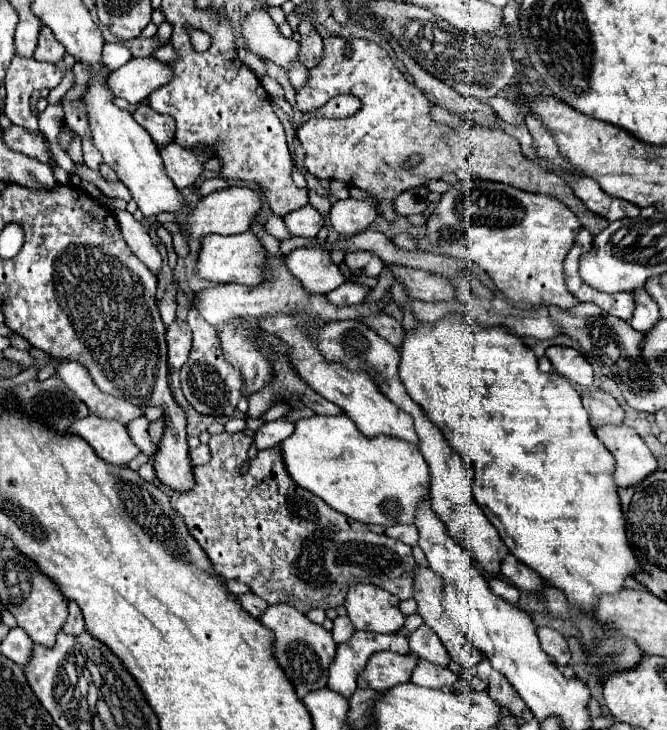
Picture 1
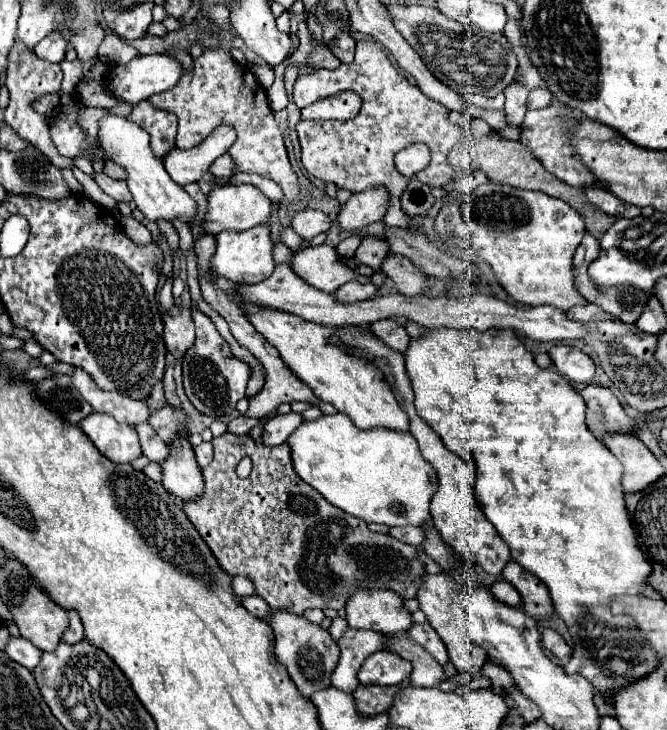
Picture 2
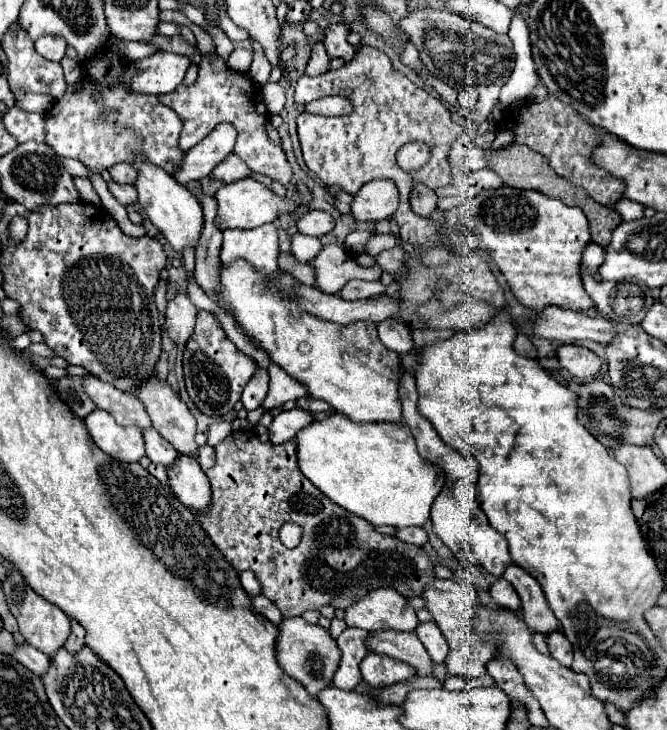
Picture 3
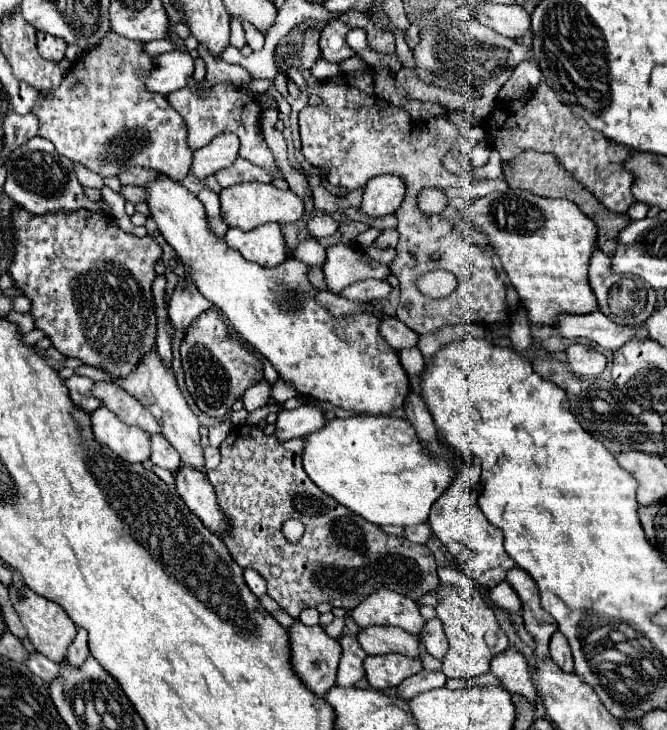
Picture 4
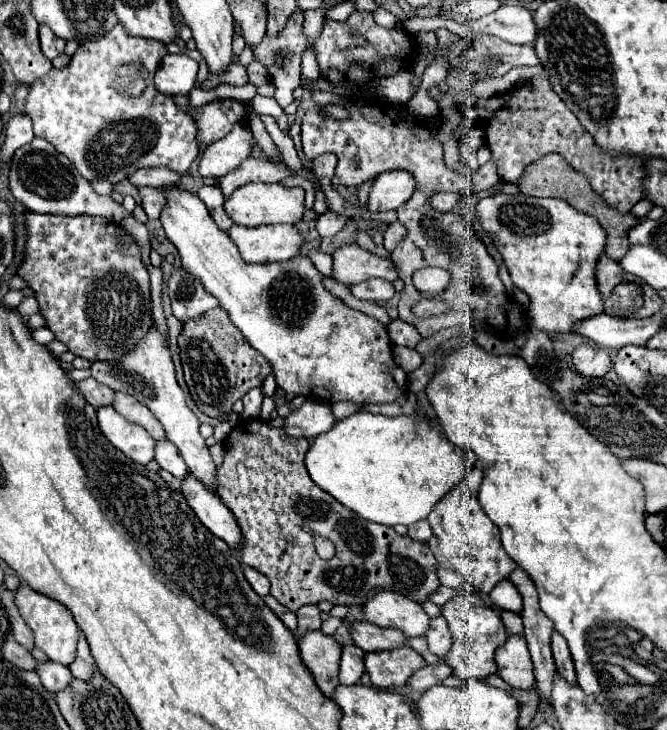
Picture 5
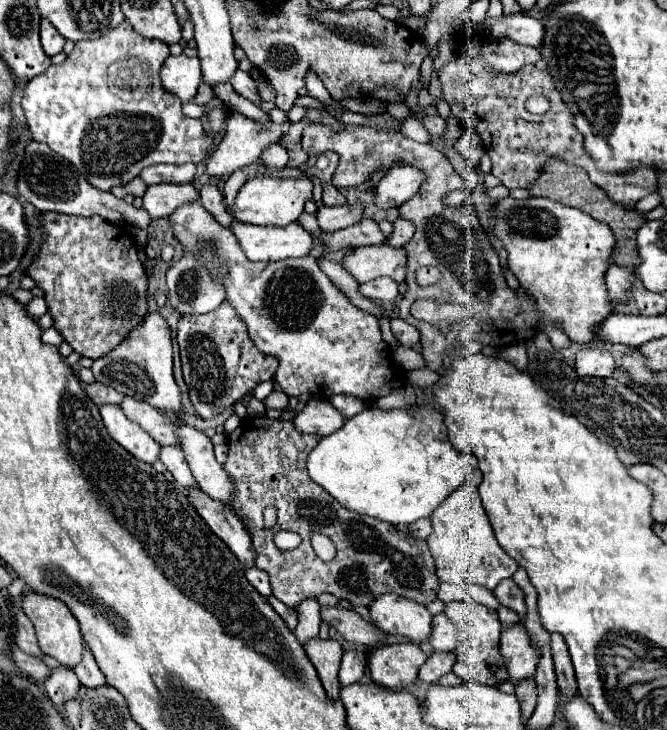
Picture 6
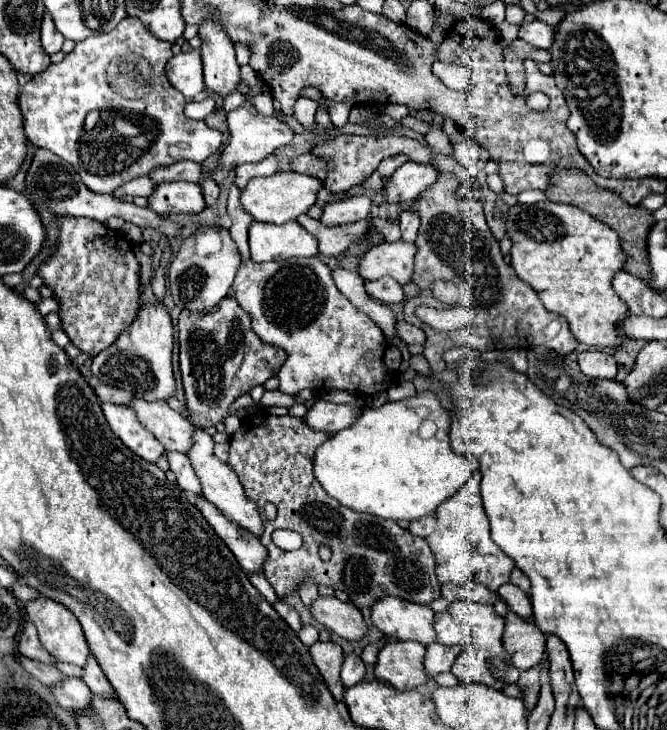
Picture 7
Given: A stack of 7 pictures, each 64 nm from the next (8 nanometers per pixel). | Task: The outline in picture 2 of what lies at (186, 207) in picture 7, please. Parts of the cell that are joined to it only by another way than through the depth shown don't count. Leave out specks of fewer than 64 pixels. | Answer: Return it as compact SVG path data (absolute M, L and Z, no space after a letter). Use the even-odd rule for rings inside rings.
M96 174L94 180L96 180L96 184L98 184L108 196L112 196L116 202L124 202L124 204L130 204L130 202L132 202L132 194L130 194L126 182L122 182L122 180L112 180L112 178L108 178L106 174Z

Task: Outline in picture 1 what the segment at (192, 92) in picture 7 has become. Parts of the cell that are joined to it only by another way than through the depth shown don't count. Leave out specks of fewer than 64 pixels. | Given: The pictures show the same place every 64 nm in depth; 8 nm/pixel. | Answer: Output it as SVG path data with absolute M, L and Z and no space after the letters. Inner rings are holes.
M152 56L132 58L118 70L110 72L110 78L114 78L114 96L124 98L130 104L144 102L150 92L168 84L172 76L172 68Z

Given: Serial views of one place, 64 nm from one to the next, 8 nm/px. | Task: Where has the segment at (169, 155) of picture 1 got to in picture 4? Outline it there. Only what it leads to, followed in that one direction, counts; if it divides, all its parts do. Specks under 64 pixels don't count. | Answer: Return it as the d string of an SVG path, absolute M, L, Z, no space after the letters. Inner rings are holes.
M224 132L224 136L218 136L212 140L212 144L200 148L194 152L192 160L192 174L200 180L216 174L222 168L228 168L234 164L234 160L240 156L240 140L232 132Z

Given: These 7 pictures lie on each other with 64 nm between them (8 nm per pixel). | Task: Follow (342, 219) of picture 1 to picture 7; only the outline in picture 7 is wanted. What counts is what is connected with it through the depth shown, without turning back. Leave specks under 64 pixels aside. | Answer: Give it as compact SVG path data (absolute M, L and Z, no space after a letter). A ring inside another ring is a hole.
M406 162L394 174L390 184L384 188L384 198L388 202L404 202L418 198L428 186L432 186L438 178L438 168L432 164L416 164Z

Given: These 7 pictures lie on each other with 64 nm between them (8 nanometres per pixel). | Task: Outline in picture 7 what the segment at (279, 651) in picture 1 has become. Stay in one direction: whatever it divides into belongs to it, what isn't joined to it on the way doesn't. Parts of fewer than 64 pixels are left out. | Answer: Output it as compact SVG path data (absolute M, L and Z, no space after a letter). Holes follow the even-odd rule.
M316 642L310 646L310 654L324 682L328 684L328 690L332 692L332 696L336 700L342 700L344 690L346 690L340 680L340 668L344 662L342 648L336 642Z

